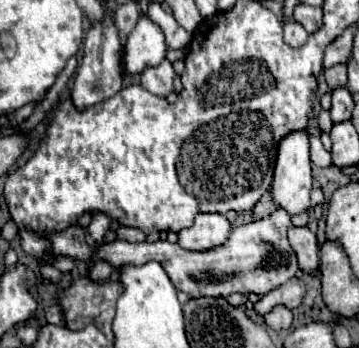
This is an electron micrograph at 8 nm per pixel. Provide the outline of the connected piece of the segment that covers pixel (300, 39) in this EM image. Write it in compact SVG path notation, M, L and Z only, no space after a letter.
M294 21L284 23L284 41L290 47L302 47L306 43L306 39L308 39L308 33L300 23L294 23Z

